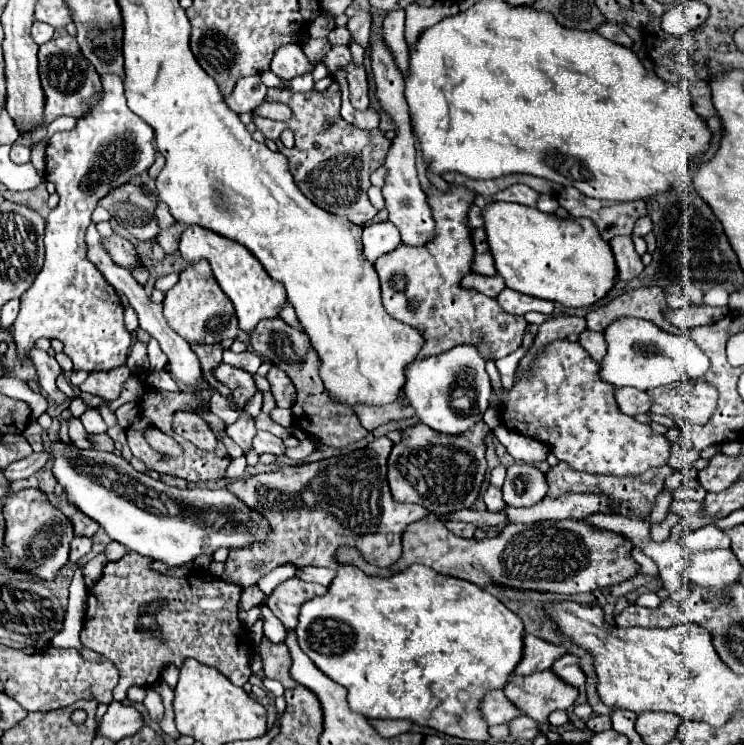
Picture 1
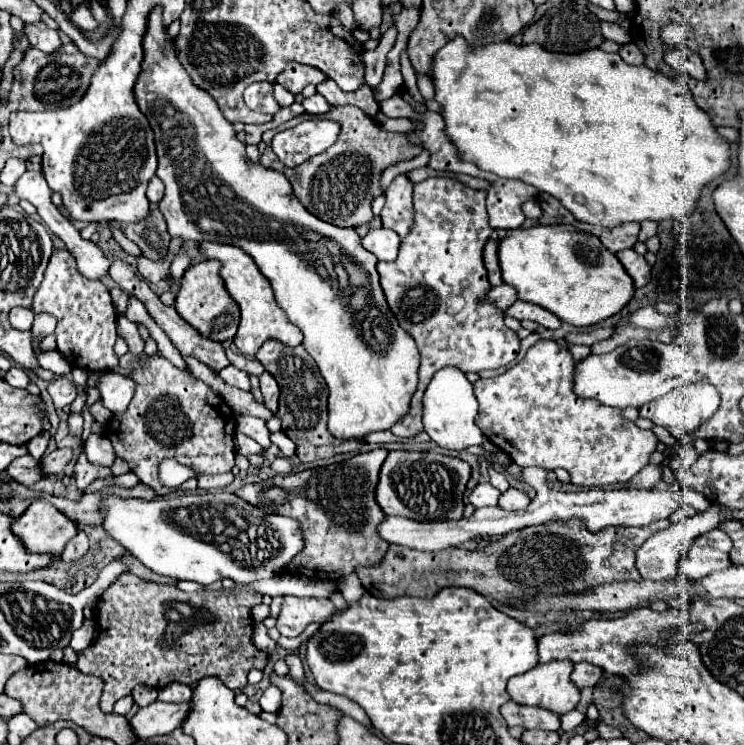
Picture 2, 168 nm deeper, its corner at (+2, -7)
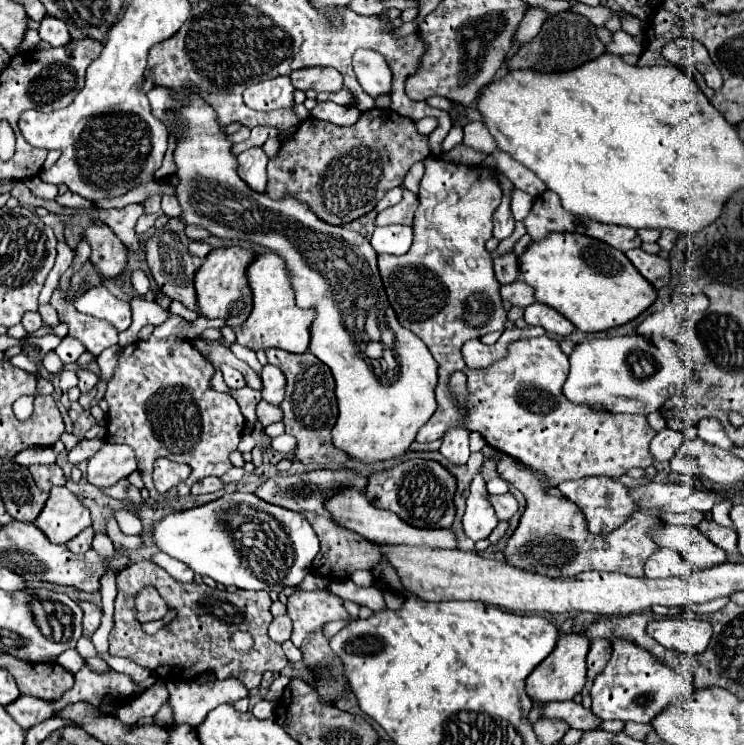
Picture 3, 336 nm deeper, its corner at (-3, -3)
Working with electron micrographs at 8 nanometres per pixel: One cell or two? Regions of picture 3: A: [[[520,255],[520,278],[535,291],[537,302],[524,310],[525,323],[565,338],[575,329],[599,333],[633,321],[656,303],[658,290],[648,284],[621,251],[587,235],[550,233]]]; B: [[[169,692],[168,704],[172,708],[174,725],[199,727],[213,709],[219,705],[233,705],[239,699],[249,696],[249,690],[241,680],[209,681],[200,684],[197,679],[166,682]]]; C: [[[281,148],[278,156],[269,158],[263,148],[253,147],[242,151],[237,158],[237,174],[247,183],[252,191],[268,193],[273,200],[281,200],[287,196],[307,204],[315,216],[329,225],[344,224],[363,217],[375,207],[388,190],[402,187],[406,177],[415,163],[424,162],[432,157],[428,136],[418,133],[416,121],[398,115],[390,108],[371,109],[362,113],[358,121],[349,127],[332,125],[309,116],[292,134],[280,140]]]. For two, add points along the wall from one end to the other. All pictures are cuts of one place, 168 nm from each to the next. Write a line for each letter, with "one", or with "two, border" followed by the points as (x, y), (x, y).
A: two, border (537, 302), (544, 302), (555, 308), (576, 328)
B: one
C: two, border (270, 159), (265, 170), (267, 178), (266, 191)

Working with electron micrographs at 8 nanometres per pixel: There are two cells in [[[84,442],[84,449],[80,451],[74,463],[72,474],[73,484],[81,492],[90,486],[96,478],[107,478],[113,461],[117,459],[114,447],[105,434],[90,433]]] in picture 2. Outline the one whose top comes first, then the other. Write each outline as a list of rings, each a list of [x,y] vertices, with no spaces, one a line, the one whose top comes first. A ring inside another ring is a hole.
[[[90,433],[86,441],[83,442],[83,451],[85,451],[91,464],[110,468],[113,461],[117,459],[114,447],[112,447],[110,439],[105,434]]]
[[[80,451],[78,459],[74,463],[74,473],[72,474],[73,484],[81,492],[90,486],[96,478],[107,478],[113,473],[110,468],[105,468],[102,465],[91,464],[85,451]]]

